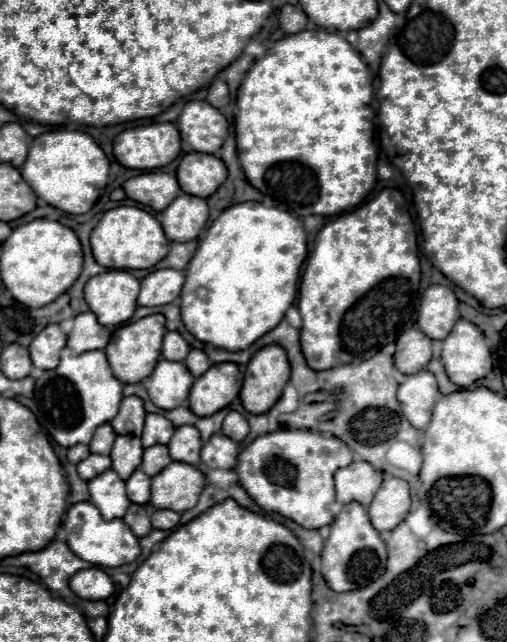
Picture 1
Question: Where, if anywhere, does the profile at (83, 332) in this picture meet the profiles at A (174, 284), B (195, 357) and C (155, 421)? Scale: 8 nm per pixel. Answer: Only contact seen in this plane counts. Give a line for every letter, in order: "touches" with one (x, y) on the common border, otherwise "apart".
A: apart
B: apart
C: apart

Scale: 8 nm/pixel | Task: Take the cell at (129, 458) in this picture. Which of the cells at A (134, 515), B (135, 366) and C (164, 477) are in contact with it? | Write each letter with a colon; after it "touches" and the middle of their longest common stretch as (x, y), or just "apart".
A: apart
B: apart
C: apart

